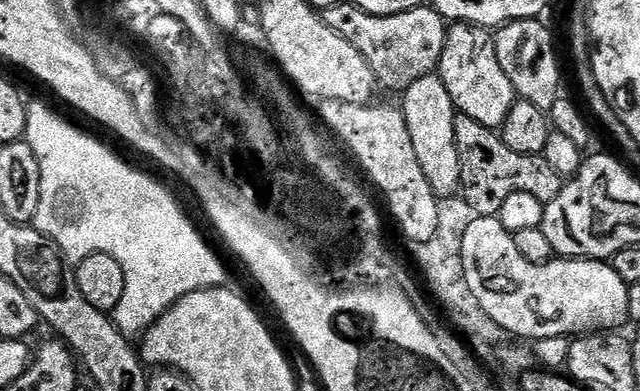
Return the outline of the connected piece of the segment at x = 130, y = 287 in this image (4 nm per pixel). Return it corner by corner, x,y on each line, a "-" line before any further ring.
34,102
27,106
25,139
29,146
33,146
33,154
37,154
37,166
41,166
41,202
37,202
34,227
59,247
68,262
84,260
89,254
109,254
109,258
117,258
121,270
125,270
125,294
121,294
121,302
117,302
113,319
124,336
142,337
173,304
185,298
185,294
228,283
222,262
215,257
213,249
207,248
198,230
187,221
178,202
157,181
118,160
101,141
74,128
53,109

